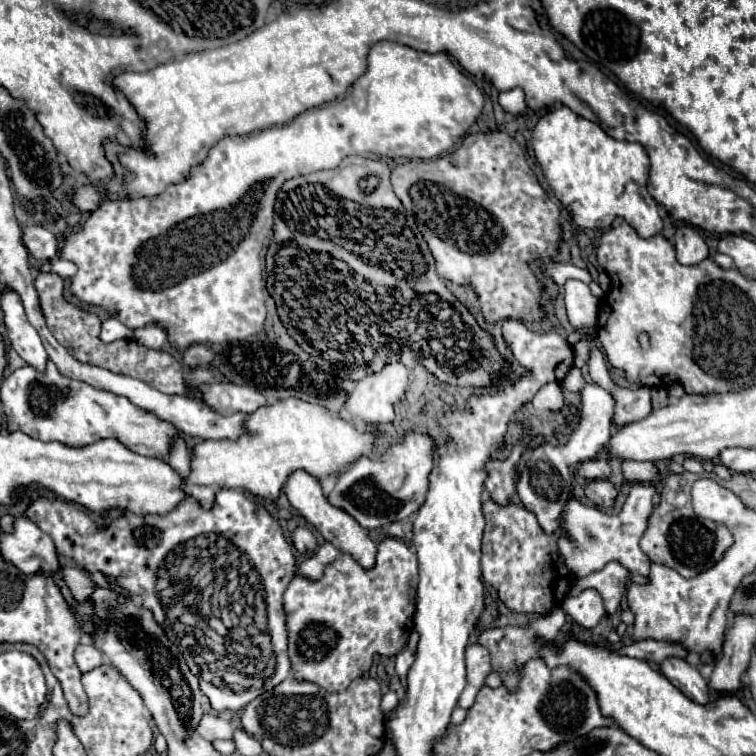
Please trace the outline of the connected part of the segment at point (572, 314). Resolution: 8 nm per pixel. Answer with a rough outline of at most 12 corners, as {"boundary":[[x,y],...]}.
{"boundary":[[578,280],[564,284],[570,324],[596,326],[598,300]]}

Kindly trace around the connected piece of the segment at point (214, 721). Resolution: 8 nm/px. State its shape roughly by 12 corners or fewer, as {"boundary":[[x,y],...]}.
{"boundary":[[216,714],[202,716],[194,732],[210,742],[232,738],[234,726]]}

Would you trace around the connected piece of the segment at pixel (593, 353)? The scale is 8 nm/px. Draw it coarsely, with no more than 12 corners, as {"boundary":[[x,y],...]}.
{"boundary":[[592,346],[588,372],[600,386],[618,386],[608,376],[606,357]]}

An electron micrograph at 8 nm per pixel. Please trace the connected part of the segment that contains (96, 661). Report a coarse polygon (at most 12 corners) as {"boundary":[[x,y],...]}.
{"boundary":[[92,644],[76,648],[80,672],[90,672],[104,662],[102,652]]}

